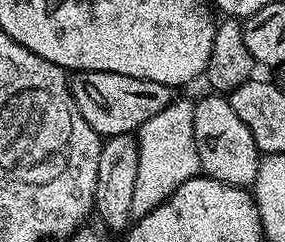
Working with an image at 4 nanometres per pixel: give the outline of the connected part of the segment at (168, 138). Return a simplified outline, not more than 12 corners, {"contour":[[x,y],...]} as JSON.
{"contour":[[174,99],[135,135],[133,216],[202,175],[194,101]]}

